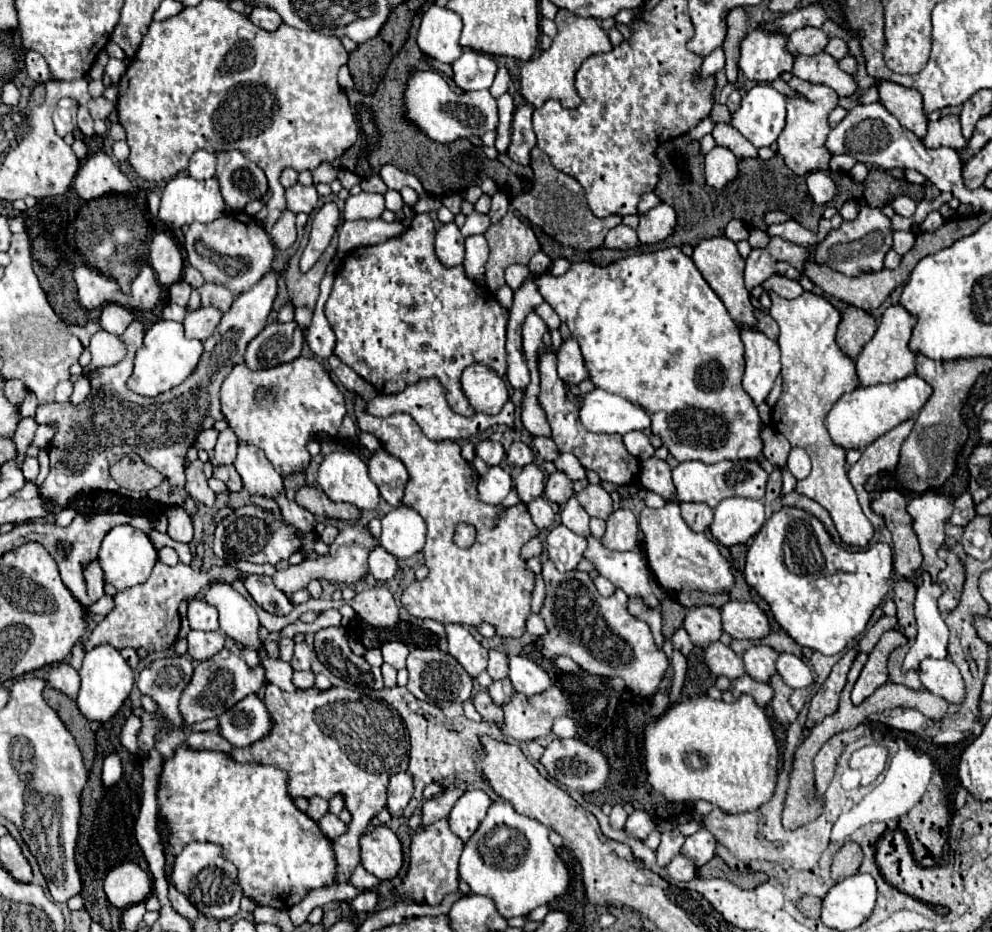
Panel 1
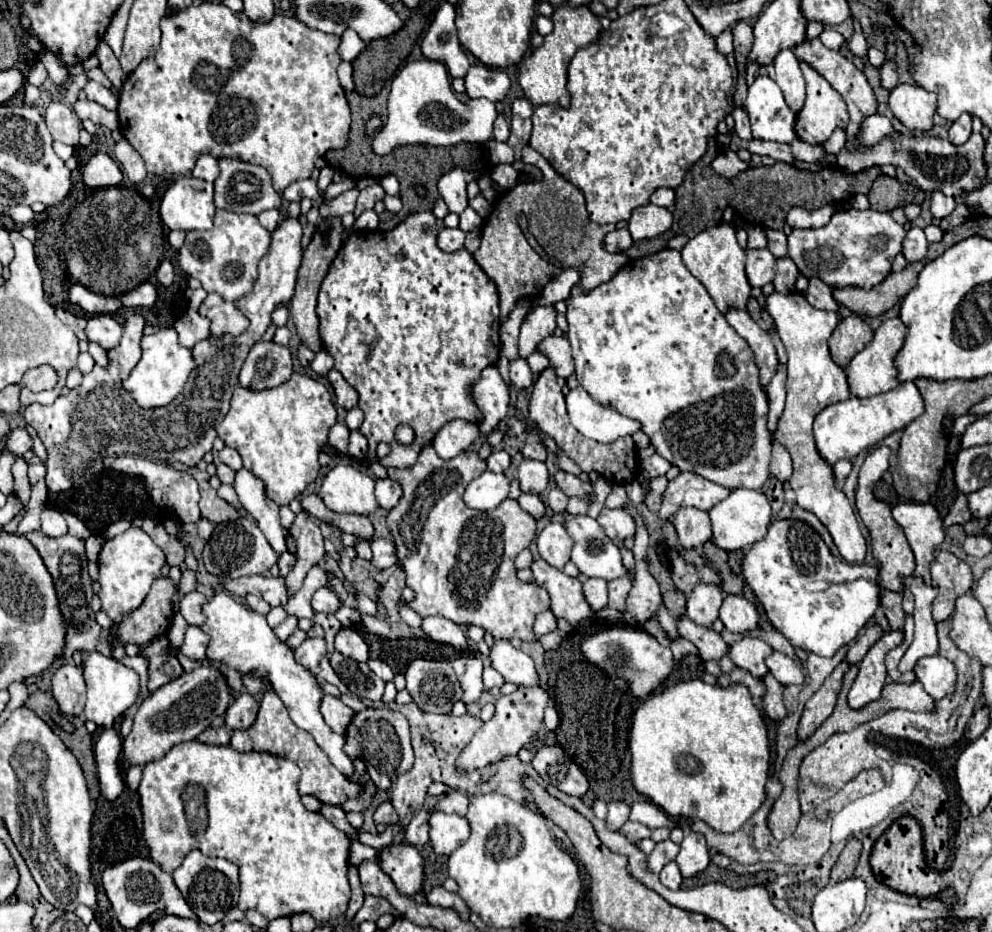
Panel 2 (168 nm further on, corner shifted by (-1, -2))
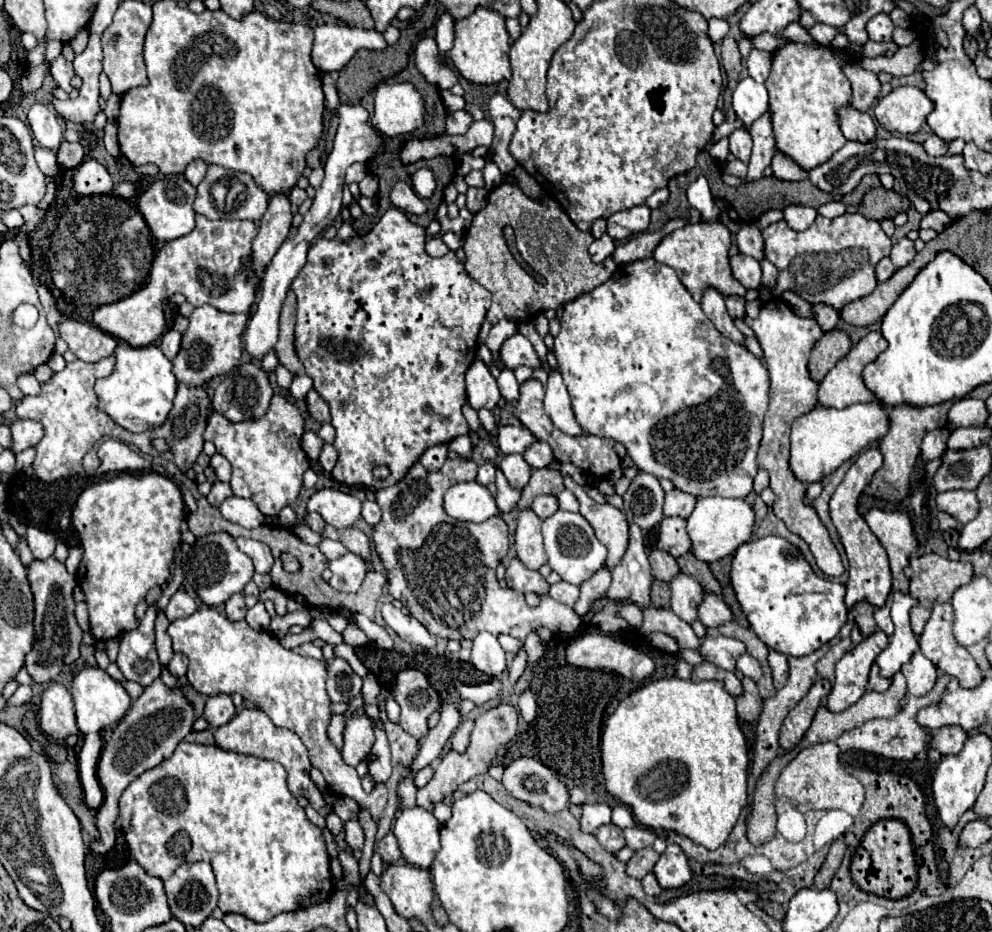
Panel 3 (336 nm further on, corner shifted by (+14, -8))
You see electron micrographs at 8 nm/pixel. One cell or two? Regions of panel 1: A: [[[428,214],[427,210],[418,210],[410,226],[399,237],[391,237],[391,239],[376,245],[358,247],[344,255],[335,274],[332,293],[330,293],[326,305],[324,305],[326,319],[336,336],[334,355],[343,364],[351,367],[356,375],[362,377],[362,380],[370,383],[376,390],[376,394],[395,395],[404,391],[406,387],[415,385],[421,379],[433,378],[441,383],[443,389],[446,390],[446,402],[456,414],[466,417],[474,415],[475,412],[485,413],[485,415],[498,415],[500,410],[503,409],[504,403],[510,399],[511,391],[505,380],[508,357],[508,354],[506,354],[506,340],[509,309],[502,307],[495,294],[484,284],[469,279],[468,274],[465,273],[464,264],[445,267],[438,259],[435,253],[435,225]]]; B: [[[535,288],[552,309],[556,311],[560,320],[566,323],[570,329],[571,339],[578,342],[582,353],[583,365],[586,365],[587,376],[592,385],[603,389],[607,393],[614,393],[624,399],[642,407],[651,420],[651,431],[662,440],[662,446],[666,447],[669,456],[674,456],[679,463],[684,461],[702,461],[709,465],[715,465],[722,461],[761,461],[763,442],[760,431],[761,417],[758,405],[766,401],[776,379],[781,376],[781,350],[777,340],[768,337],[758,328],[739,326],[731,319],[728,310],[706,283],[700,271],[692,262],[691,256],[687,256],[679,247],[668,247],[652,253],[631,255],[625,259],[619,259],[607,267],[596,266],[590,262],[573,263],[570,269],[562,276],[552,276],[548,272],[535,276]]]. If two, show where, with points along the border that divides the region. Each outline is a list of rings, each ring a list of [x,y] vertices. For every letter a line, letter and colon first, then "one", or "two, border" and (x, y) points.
A: two, border (504, 378), (480, 363), (470, 364), (461, 373), (462, 392), (475, 411)
B: two, border (739, 326), (740, 337), (744, 347), (744, 371), (741, 385), (757, 406)

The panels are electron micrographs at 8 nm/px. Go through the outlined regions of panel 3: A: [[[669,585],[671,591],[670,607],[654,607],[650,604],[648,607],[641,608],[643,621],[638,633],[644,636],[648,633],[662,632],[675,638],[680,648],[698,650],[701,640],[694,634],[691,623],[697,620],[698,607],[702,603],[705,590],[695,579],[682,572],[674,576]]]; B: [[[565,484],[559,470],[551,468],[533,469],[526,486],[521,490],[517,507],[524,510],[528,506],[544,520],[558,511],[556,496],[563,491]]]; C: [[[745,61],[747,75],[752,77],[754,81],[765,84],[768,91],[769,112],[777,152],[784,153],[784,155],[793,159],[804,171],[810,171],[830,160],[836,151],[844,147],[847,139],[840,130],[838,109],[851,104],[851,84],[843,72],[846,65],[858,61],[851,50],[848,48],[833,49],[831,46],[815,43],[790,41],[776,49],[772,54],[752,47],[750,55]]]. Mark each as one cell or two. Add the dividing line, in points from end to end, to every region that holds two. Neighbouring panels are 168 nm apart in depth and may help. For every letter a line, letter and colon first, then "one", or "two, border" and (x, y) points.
A: two, border (671, 607), (671, 610), (677, 616), (690, 624)
B: two, border (555, 496), (548, 493), (539, 494), (531, 502), (531, 506)
C: two, border (771, 54), (771, 64), (765, 78), (765, 83)

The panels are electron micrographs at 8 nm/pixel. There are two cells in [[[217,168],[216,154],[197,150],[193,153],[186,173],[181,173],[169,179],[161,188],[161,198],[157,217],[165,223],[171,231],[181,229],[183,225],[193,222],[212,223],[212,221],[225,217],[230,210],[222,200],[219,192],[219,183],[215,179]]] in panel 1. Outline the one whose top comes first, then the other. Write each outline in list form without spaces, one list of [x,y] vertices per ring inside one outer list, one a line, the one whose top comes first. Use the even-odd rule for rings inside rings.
[[[197,150],[190,159],[186,173],[196,180],[207,180],[215,178],[216,168],[216,154]]]
[[[181,173],[169,179],[161,188],[161,198],[157,217],[165,223],[171,231],[181,229],[183,225],[193,222],[212,223],[212,221],[225,217],[230,210],[226,202],[222,200],[219,192],[219,183],[215,178],[207,180],[196,180],[187,173]]]

